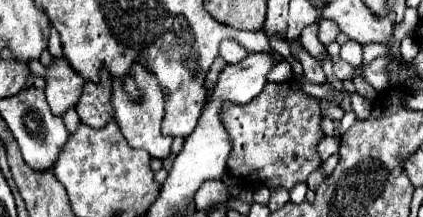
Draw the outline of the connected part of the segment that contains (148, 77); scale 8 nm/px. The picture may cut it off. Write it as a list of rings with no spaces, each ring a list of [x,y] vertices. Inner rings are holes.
[[[138,62],[130,66],[128,74],[126,76],[112,76],[112,96],[110,96],[110,104],[114,108],[114,118],[124,134],[124,138],[128,140],[128,144],[132,148],[142,148],[146,150],[152,158],[166,158],[170,154],[170,144],[172,144],[172,136],[164,136],[160,132],[160,126],[162,126],[162,116],[164,116],[164,96],[160,92],[160,86],[158,86],[158,80],[156,76],[146,70],[144,66],[140,66]],[[126,78],[132,78],[138,92],[140,92],[140,98],[134,100],[124,84],[126,84]]]

